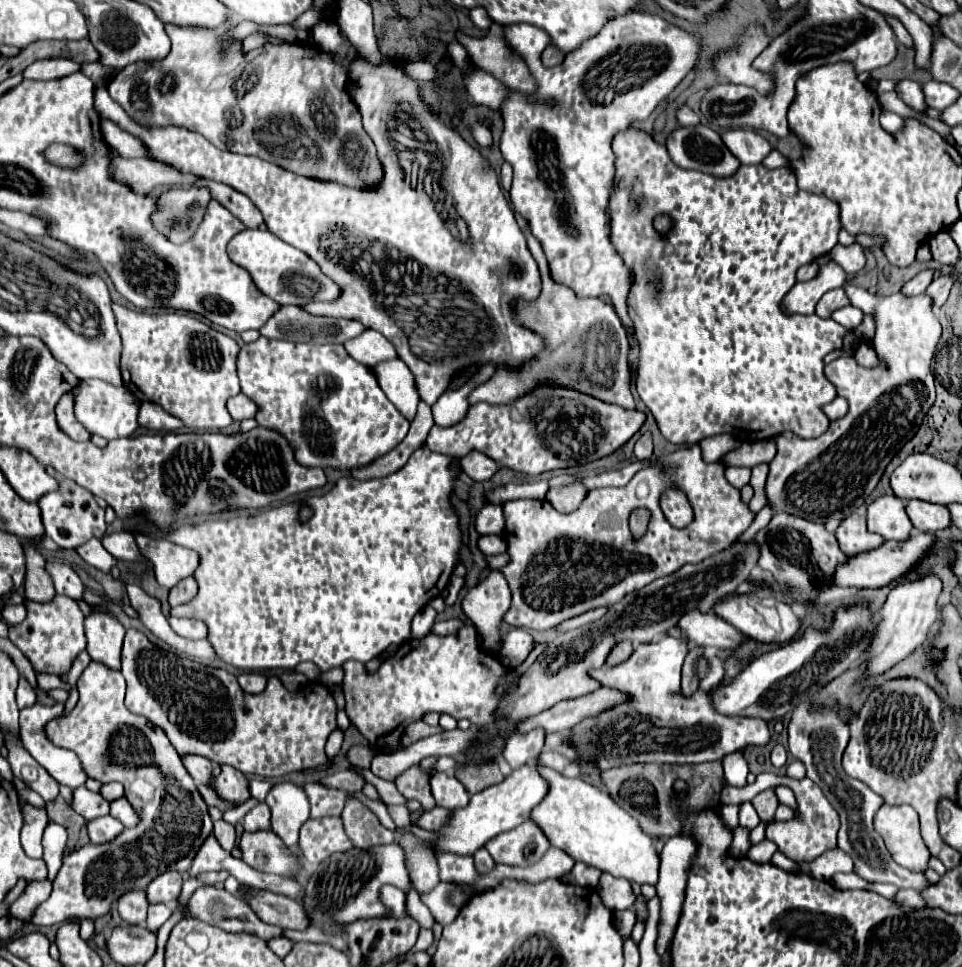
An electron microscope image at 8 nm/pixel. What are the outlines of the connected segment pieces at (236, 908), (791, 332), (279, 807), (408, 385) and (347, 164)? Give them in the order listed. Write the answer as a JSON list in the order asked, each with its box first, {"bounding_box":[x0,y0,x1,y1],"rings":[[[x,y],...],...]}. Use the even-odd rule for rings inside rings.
[{"bounding_box":[187,885,283,941],"rings":[[[205,885],[205,887],[199,887],[197,891],[193,891],[193,895],[187,901],[187,913],[191,917],[195,917],[195,919],[201,919],[201,921],[209,923],[209,925],[217,925],[223,931],[251,933],[251,935],[257,935],[263,941],[271,941],[275,937],[283,937],[283,929],[261,921],[257,917],[257,913],[249,907],[247,901],[243,901],[241,897],[237,897],[237,895],[233,895],[233,893],[225,891],[225,889],[217,889],[217,887],[211,887],[211,885]]]},{"bounding_box":[609,125,849,445],"rings":[[[629,125],[625,131],[619,131],[613,137],[613,153],[617,157],[615,157],[615,185],[613,185],[611,199],[609,199],[611,243],[613,243],[613,247],[617,247],[619,257],[633,273],[631,291],[627,295],[627,307],[629,307],[629,317],[635,327],[637,341],[639,341],[637,393],[643,399],[643,403],[647,405],[647,409],[655,415],[655,421],[657,421],[663,437],[675,445],[699,443],[707,435],[725,433],[725,429],[727,429],[727,433],[733,433],[739,441],[773,439],[783,431],[791,431],[799,437],[819,437],[831,423],[827,419],[827,415],[823,413],[823,405],[831,403],[837,397],[835,385],[829,383],[829,379],[825,377],[823,357],[829,351],[839,349],[843,345],[843,337],[849,331],[843,325],[835,323],[833,319],[823,319],[819,315],[799,315],[799,313],[787,315],[781,309],[781,303],[783,303],[785,295],[789,293],[789,289],[795,285],[797,269],[805,263],[815,261],[819,255],[829,253],[831,247],[837,245],[837,233],[841,229],[837,203],[833,203],[825,197],[819,197],[819,195],[799,191],[795,173],[789,167],[769,171],[763,165],[743,165],[733,177],[719,179],[719,189],[715,189],[717,179],[713,175],[677,167],[671,161],[671,157],[667,155],[665,145],[657,143],[649,133],[633,127],[633,125]],[[657,215],[671,217],[673,225],[667,231],[667,235],[661,235],[653,227],[653,221]]]},{"bounding_box":[265,783,309,849],"rings":[[[277,783],[267,793],[265,803],[271,809],[271,829],[289,849],[295,849],[301,825],[309,819],[309,799],[303,787]]]},{"bounding_box":[373,361,419,421],"rings":[[[381,361],[373,367],[373,373],[389,401],[411,421],[419,401],[411,369],[403,361]]]},{"bounding_box":[107,25,385,191],"rings":[[[173,25],[165,27],[173,43],[165,61],[133,63],[107,85],[113,101],[117,101],[135,123],[147,129],[169,125],[183,127],[203,135],[217,149],[239,155],[255,155],[291,173],[319,181],[333,181],[359,191],[365,187],[377,189],[383,183],[385,173],[377,157],[377,147],[363,129],[361,113],[351,95],[345,95],[347,71],[333,71],[333,75],[323,71],[325,63],[333,61],[329,53],[293,43],[263,45],[249,53],[241,53],[239,49],[219,53],[219,45],[213,45],[213,35],[209,31]]]}]

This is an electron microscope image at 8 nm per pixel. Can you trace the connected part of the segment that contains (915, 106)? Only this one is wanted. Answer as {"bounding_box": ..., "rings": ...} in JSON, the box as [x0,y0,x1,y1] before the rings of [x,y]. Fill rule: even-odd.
{"bounding_box":[897,79,927,115],"rings":[[[903,79],[901,81],[901,87],[897,87],[897,95],[905,101],[907,107],[911,107],[915,113],[923,115],[927,113],[927,103],[925,103],[925,95],[923,95],[923,89],[919,83],[915,81],[909,81],[909,79]]]}

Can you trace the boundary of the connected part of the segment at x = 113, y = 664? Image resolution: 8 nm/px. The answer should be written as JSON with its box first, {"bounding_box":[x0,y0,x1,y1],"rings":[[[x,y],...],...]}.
{"bounding_box":[85,605,125,669],"rings":[[[91,605],[91,613],[85,617],[85,635],[91,659],[105,663],[111,669],[119,669],[121,643],[125,637],[121,621],[115,615],[99,611],[97,605]]]}

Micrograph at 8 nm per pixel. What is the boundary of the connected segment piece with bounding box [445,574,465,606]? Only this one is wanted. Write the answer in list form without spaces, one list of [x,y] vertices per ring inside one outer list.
[[[455,574],[452,575],[448,585],[449,594],[445,599],[446,606],[451,606],[457,601],[459,592],[464,586],[464,583],[465,583],[464,577],[457,576]]]

